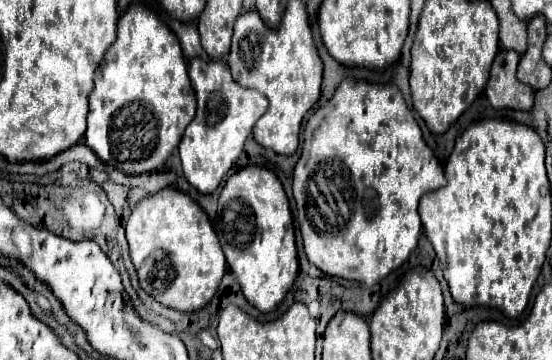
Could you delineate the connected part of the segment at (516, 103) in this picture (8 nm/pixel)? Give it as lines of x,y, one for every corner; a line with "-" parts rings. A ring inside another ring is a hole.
500,50
492,64
490,80
486,86
488,102
494,108
510,110
530,110
534,104
534,90
516,78
516,68
520,54
514,50

